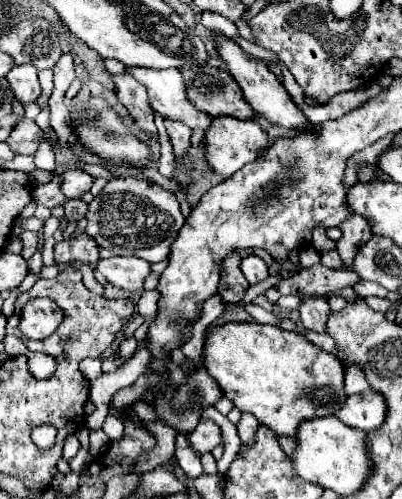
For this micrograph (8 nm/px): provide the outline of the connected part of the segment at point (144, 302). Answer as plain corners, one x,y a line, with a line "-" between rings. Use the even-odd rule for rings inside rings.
145,291
137,301
137,313
143,315
145,321
153,321
157,313
157,301
159,301
157,291

